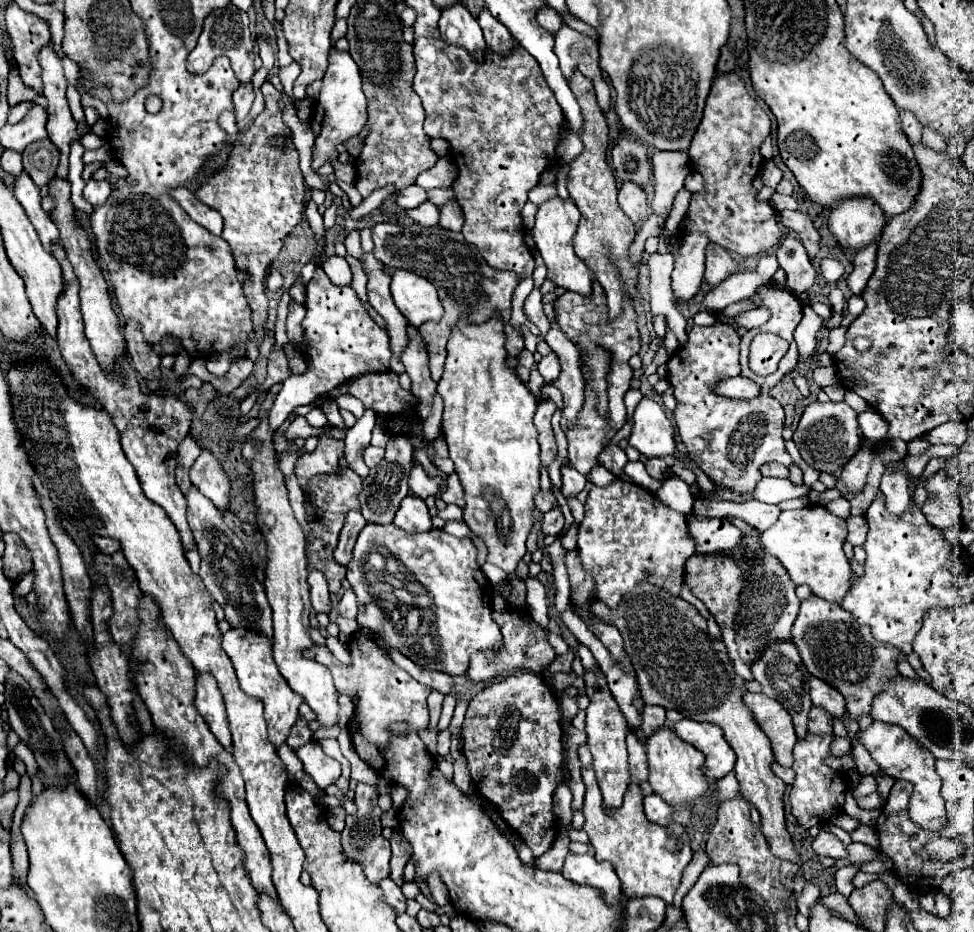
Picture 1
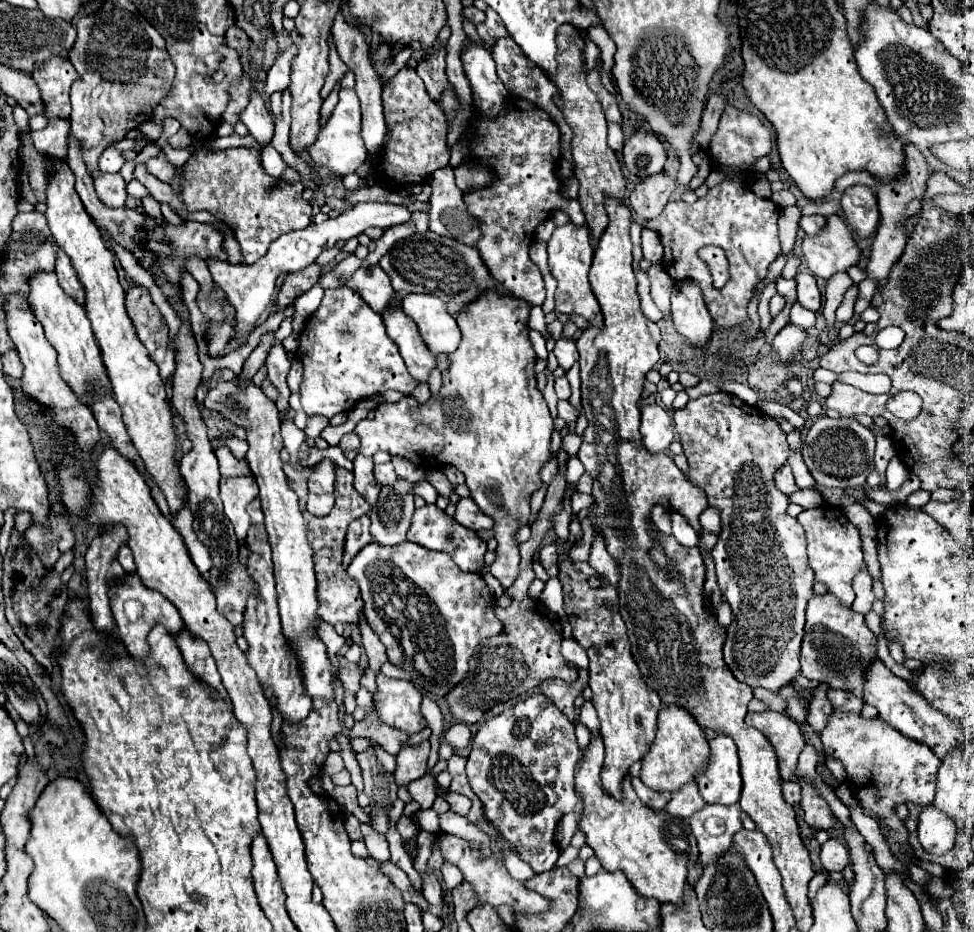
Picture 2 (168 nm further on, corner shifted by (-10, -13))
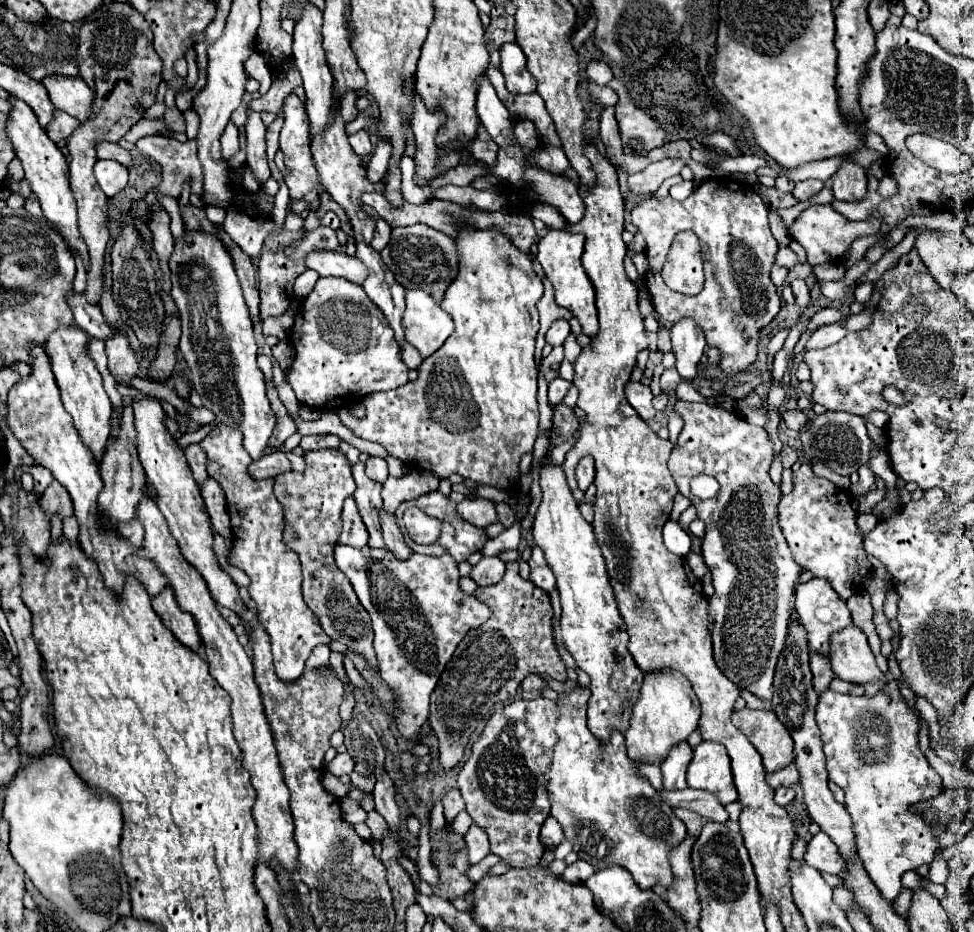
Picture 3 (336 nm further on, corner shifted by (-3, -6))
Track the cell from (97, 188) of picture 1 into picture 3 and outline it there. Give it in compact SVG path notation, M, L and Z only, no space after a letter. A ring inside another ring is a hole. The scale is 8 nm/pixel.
M98 160L94 166L94 176L108 198L116 196L128 184L128 170L114 160Z

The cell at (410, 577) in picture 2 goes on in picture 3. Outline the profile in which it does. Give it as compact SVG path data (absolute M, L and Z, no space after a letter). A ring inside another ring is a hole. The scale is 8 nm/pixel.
M336 546L334 558L338 568L348 576L348 580L354 586L354 592L358 594L358 600L366 608L366 612L372 618L372 630L376 634L374 638L374 650L378 656L378 668L382 674L382 680L394 690L398 710L398 730L414 738L420 730L420 726L428 718L428 704L430 694L436 688L436 682L450 662L456 646L462 642L462 638L476 626L484 624L492 612L490 608L480 602L474 594L466 594L460 590L460 572L458 564L450 554L444 556L428 556L428 554L412 554L408 560L404 560L400 566L396 562L390 562L388 556L392 556L388 550L378 548L352 548L352 546Z

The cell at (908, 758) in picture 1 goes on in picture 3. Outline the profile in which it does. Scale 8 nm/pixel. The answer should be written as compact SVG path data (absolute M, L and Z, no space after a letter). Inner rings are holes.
M892 680L892 686L896 686L896 694L878 692L874 698L856 698L826 690L816 706L816 724L824 744L828 778L846 794L844 806L854 822L862 864L890 904L902 892L900 876L906 870L930 864L938 848L922 814L912 812L910 806L942 792L938 772L918 748L918 718L906 706L896 680Z

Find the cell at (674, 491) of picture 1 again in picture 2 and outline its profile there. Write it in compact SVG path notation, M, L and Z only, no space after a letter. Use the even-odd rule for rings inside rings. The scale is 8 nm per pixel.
M671 513L673 519L673 537L683 545L683 547L695 547L697 545L697 531L685 521L681 513Z

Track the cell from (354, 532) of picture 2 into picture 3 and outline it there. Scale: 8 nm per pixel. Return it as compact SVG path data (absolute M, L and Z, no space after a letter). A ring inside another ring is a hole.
M350 496L346 502L344 502L344 512L342 512L342 534L338 538L340 544L350 544L350 546L356 546L356 548L364 548L368 546L368 530L358 514L358 508L356 508L356 502L354 498Z

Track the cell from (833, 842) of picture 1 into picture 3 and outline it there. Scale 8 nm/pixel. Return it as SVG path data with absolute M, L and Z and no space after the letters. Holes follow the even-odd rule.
M818 832L816 836L812 836L804 858L806 858L806 864L810 864L812 868L816 868L820 872L840 874L846 868L846 862L844 862L844 858L840 858L836 844L824 832Z

